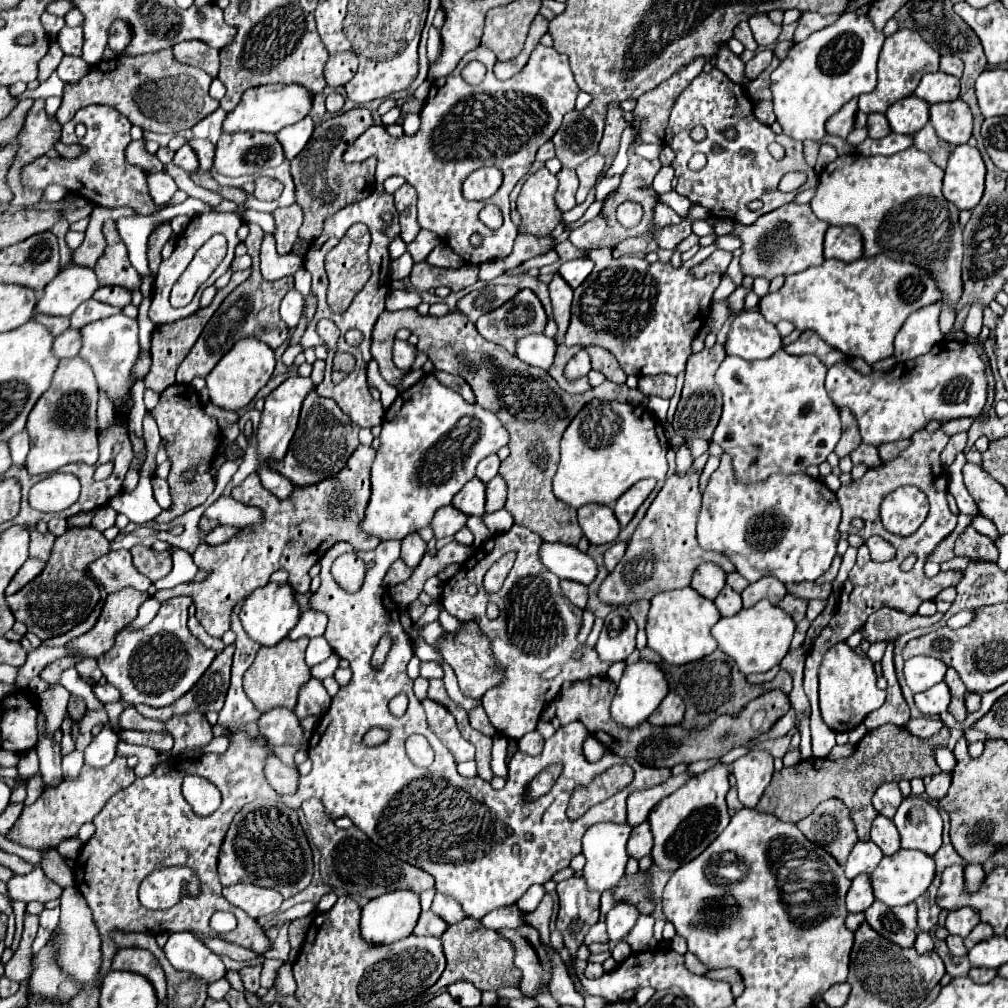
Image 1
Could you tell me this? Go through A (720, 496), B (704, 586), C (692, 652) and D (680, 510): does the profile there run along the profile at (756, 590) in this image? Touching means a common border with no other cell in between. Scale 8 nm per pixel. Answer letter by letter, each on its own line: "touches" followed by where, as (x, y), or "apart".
A: touches (769, 575)
B: apart
C: apart
D: apart

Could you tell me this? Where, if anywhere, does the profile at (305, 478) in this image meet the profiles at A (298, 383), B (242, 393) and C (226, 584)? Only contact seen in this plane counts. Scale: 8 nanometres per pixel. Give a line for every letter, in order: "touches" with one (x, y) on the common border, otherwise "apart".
A: touches (295, 430)
B: apart
C: touches (334, 475)

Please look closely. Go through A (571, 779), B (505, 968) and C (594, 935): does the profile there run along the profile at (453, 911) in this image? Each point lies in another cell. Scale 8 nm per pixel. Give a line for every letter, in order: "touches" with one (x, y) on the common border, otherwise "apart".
A: touches (453, 899)
B: touches (457, 922)
C: apart

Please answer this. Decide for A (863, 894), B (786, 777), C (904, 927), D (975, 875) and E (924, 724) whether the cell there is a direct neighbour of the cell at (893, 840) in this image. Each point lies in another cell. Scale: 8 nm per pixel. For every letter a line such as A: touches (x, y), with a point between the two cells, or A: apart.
A: apart
B: touches (871, 826)
C: apart
D: apart
E: apart

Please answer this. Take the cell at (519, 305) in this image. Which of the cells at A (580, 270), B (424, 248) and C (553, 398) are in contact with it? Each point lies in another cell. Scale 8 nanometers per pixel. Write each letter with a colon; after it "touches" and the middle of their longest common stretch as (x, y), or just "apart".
A: apart
B: apart
C: touches (492, 341)

